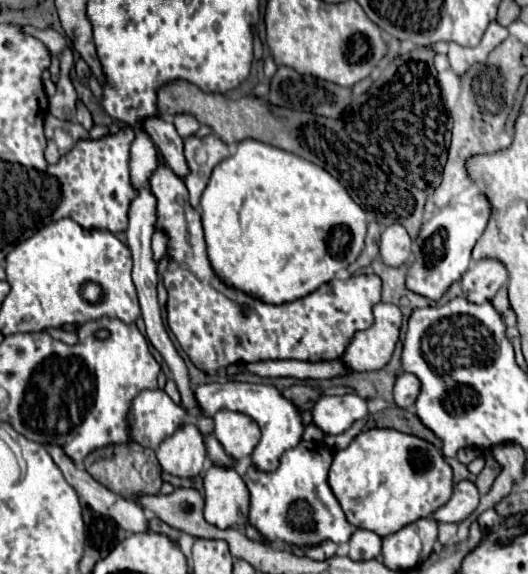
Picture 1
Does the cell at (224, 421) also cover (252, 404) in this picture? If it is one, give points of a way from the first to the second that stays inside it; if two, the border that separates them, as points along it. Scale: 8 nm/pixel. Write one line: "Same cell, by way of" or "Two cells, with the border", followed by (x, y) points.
Two cells, with the border (213, 418), (222, 409), (228, 409), (228, 411), (245, 413), (258, 422), (261, 429), (261, 439), (251, 457)

